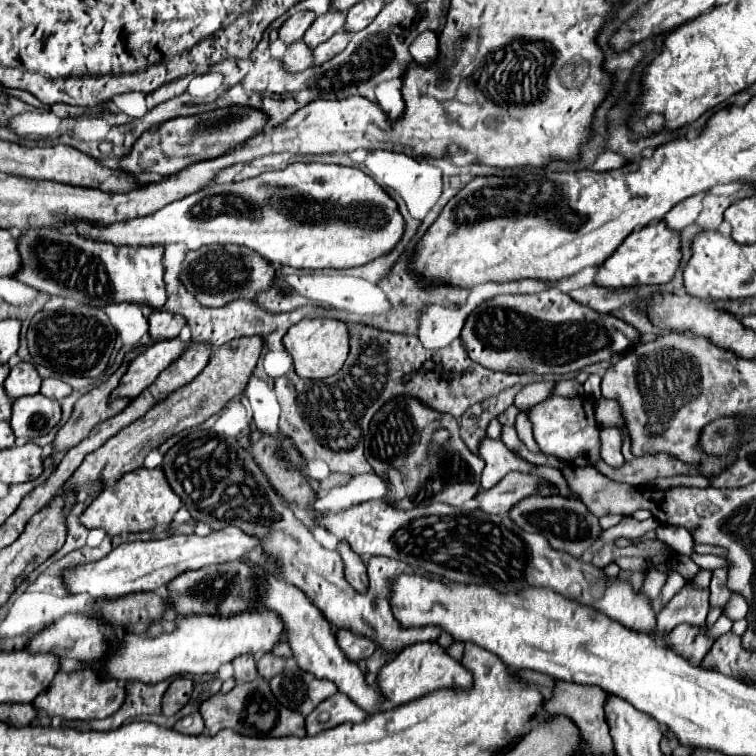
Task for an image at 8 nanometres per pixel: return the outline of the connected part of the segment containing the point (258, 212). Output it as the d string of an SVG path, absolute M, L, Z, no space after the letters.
M291 163L283 171L267 171L251 179L211 185L199 193L193 193L181 201L173 201L153 215L119 221L111 225L93 225L85 221L71 223L81 237L103 241L111 245L171 245L183 243L187 249L199 249L201 245L245 245L255 249L263 259L273 265L289 265L297 269L347 269L365 265L377 257L393 251L405 233L405 221L397 203L387 191L377 185L365 171L357 167L329 165L329 163Z

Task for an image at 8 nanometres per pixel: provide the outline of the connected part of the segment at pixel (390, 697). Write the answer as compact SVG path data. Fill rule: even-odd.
M413 643L379 671L379 687L387 701L393 705L403 705L439 689L471 689L473 673L455 661L439 643Z

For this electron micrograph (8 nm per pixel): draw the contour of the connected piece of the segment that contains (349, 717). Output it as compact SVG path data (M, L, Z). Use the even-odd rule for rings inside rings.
M335 693L333 697L319 703L311 715L305 717L307 735L317 735L319 731L337 727L341 723L361 723L365 721L367 713L359 709L353 701L349 701L343 693Z

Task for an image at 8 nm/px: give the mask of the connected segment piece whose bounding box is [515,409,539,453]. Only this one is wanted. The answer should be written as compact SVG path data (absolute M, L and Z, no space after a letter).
M529 409L519 411L519 415L515 419L515 429L519 433L519 439L527 445L527 449L531 453L539 453L539 445L537 445L537 441L533 437L533 431L531 431L533 427L531 427L531 421L529 421Z

